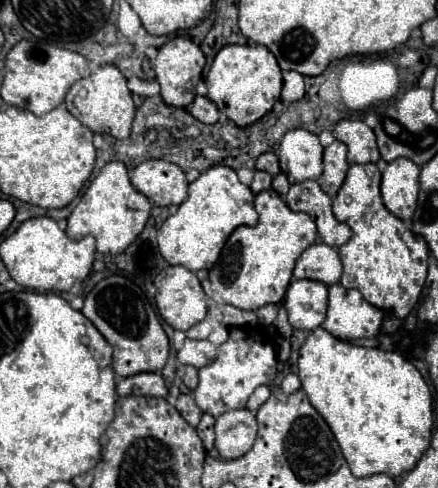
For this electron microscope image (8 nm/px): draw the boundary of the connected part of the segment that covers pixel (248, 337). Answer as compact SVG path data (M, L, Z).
M232 328L230 338L218 348L218 356L212 364L198 370L200 382L194 390L194 400L202 412L210 412L218 418L222 412L232 408L244 408L250 394L262 386L270 384L276 376L276 350L266 334L254 328Z

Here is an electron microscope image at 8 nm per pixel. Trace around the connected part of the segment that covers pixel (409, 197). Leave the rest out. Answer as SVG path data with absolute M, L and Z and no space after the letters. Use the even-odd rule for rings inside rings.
M406 158L388 162L386 170L382 172L384 206L404 222L410 222L416 210L416 200L420 192L418 174L420 166L416 166L412 160Z

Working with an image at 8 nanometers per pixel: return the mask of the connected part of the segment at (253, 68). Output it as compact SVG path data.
M228 44L216 54L206 76L206 84L208 98L218 104L218 110L222 114L226 114L226 118L230 118L238 126L248 126L260 120L266 112L270 112L274 102L280 100L282 70L274 54L266 46Z

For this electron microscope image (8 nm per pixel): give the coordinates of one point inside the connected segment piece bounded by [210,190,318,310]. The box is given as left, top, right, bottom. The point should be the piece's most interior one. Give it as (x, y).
(255, 267)

